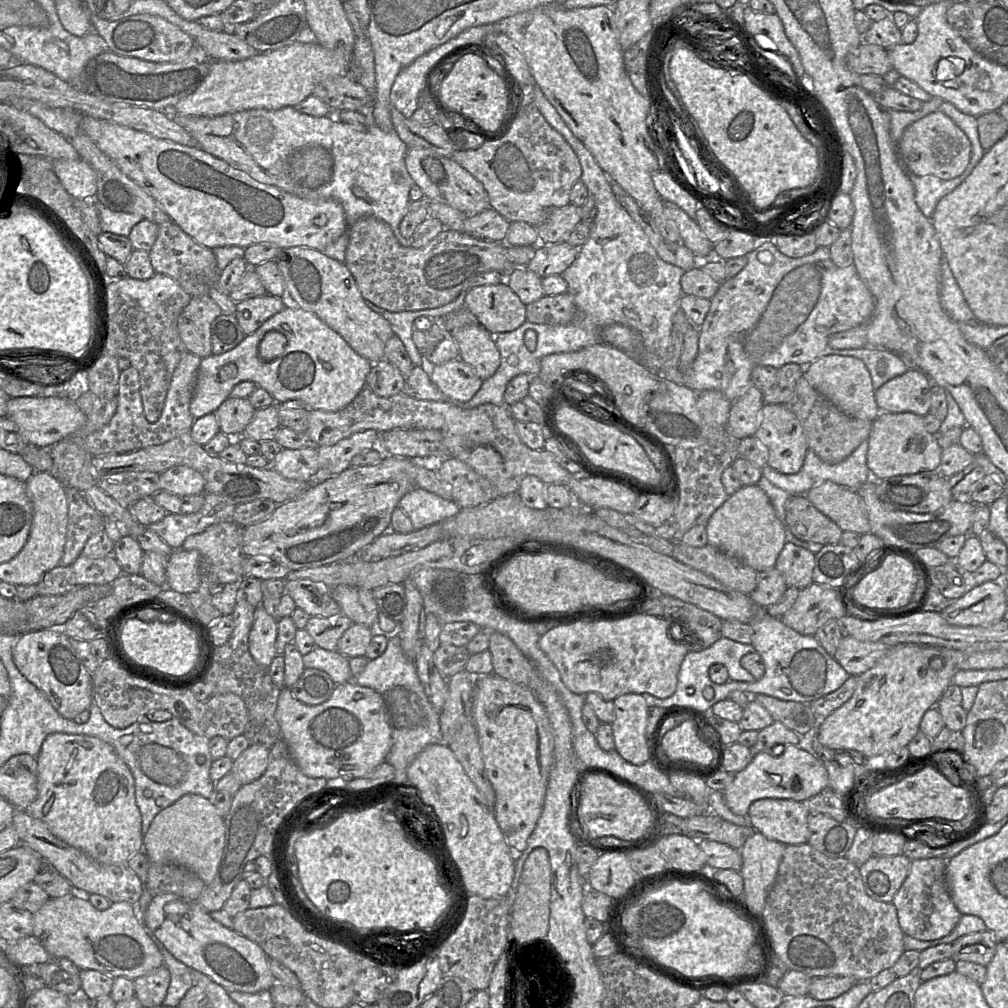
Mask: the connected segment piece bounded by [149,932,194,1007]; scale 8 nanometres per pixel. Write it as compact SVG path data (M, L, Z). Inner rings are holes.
M150 932L149 935L160 950L164 965L170 973L170 984L161 1006L178 1007L181 999L194 985L194 972L177 960Z

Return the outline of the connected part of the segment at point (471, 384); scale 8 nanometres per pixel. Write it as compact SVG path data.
M460 358L428 367L432 382L447 400L457 404L464 404L472 399L484 381Z

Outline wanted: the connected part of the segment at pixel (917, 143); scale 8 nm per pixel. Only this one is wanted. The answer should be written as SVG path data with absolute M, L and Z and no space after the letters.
M941 111L933 112L908 126L897 145L904 170L916 176L935 176L950 180L960 176L968 166L972 146L965 133Z

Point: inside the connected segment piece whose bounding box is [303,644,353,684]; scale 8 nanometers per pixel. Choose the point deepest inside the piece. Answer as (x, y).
(336, 665)

